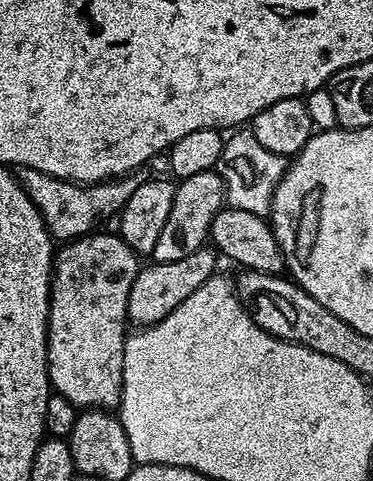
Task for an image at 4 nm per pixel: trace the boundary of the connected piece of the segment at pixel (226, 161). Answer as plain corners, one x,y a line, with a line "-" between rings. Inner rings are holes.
240,128
224,139
222,156
216,165
216,173
224,181
224,201
228,206
242,208
242,212
254,212
254,216
268,218
272,213
272,197
280,177
288,169
289,159
282,154
262,148
251,129

